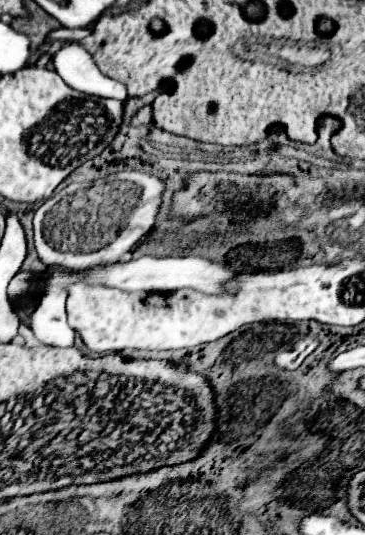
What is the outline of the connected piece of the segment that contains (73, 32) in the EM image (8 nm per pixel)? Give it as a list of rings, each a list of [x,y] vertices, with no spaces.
[[[60,27],[58,29],[53,29],[47,33],[47,39],[50,40],[81,40],[91,33],[91,28],[85,29],[67,29]]]

